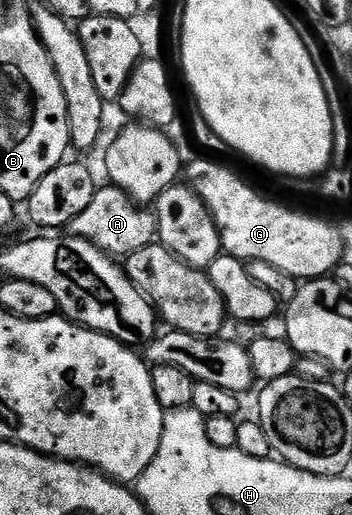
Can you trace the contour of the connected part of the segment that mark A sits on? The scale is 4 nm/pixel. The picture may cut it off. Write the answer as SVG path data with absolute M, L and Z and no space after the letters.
M110 183L96 188L89 207L77 215L69 226L70 236L83 237L101 250L116 259L125 259L133 251L141 251L141 247L156 244L159 228L155 222L155 214L133 200L125 190L118 189Z

